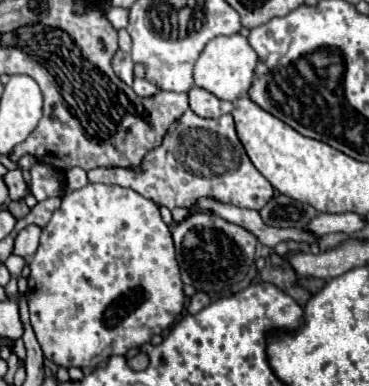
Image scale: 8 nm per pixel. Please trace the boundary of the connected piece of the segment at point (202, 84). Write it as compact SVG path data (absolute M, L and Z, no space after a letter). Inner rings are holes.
M241 34L219 36L219 38L213 38L205 46L203 54L199 56L199 60L195 64L195 84L199 88L209 90L211 94L215 94L221 100L233 102L235 98L245 96L249 92L253 76L255 76L255 66L257 66L257 54L245 36L241 36Z

